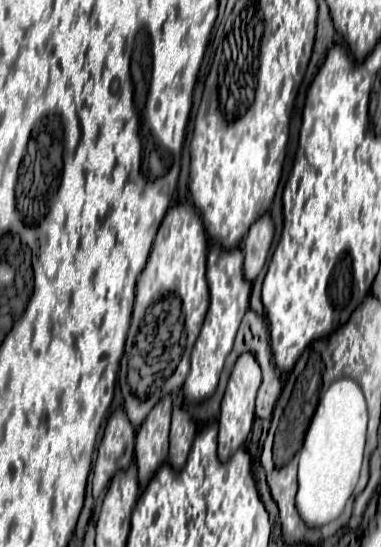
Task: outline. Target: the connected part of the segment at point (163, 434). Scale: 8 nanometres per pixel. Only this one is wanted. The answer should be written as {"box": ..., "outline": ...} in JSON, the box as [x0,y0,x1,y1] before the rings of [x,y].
{"box":[136,395,172,487],"outline":[[[172,395],[162,397],[148,413],[136,433],[136,465],[140,485],[146,487],[150,477],[168,457],[168,429],[172,413]]]}

